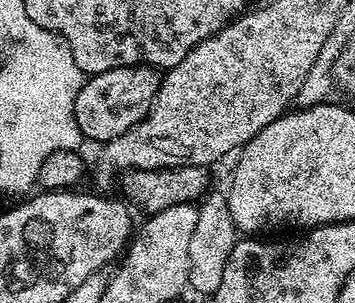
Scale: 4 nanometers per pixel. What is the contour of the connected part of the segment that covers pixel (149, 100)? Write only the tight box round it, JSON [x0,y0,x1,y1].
[74,66,161,142]

